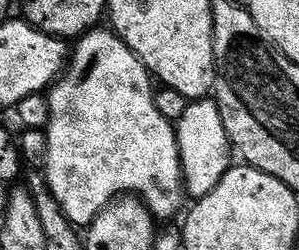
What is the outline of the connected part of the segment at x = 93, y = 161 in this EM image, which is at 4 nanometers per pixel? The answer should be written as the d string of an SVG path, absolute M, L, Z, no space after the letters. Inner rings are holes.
M95 28L86 31L81 38L73 43L62 73L54 79L52 85L49 87L48 93L45 95L46 107L50 115L46 117L46 125L44 127L48 136L48 160L44 167L44 173L52 196L56 196L56 204L60 204L64 216L68 216L68 220L73 222L75 227L85 228L89 226L90 221L112 199L119 197L123 192L141 198L143 204L150 209L150 213L158 220L161 220L161 218L170 218L178 209L180 209L179 211L183 209L184 183L182 181L182 161L178 155L178 145L176 144L176 136L174 135L174 123L168 121L168 119L157 111L150 82L152 83L152 75L146 71L142 61L132 52L132 48L128 48L128 44L124 44L124 40L120 40L117 34L109 28Z

